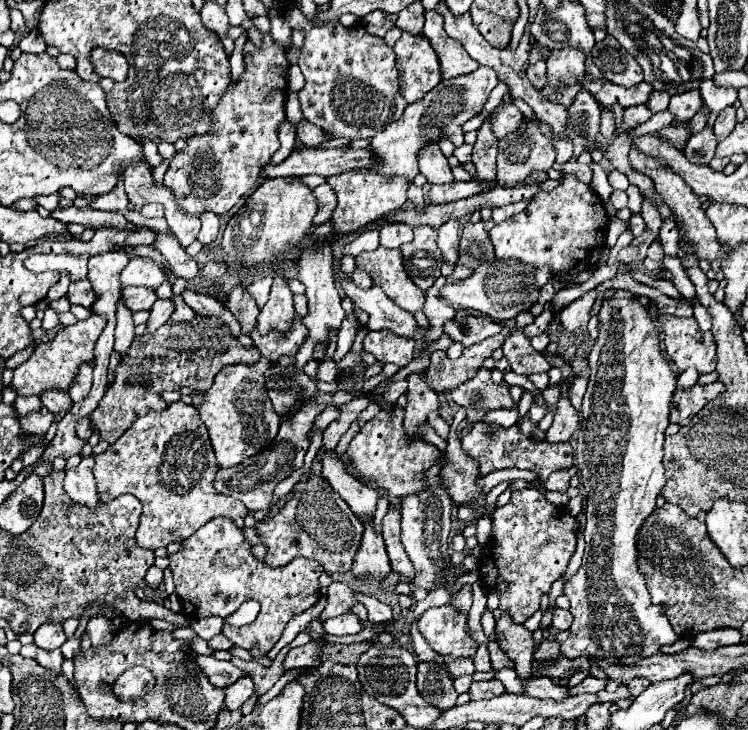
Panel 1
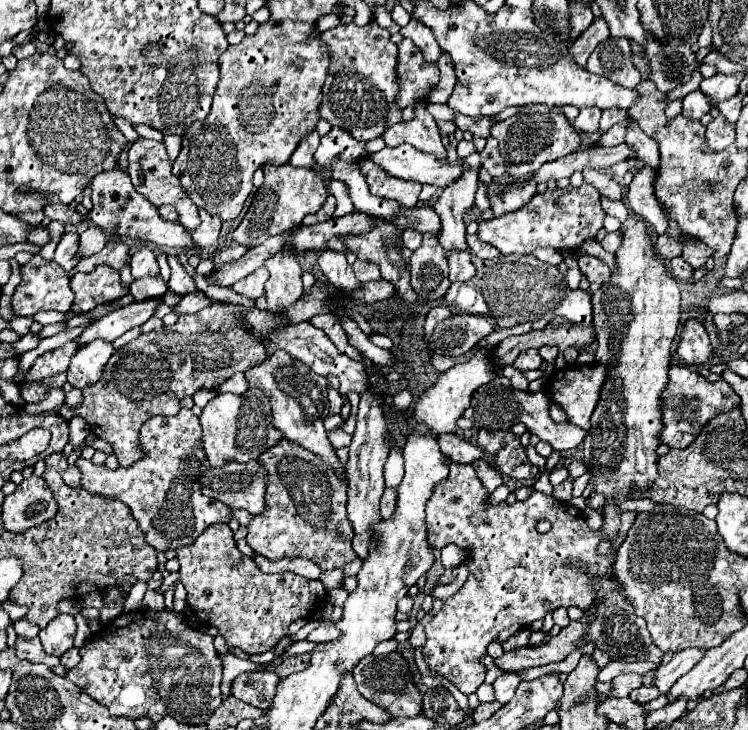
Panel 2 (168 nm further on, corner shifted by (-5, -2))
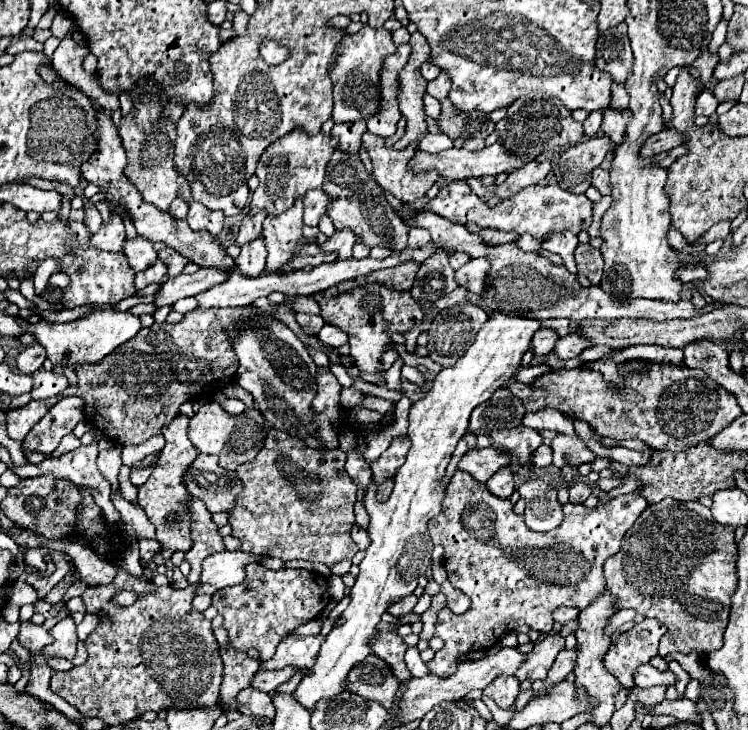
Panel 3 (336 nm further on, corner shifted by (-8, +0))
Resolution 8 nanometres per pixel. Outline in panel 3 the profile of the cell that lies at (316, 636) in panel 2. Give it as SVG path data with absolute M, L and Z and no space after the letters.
M290 635L282 639L282 643L276 647L276 653L268 661L260 661L262 669L278 671L286 667L294 669L310 669L314 667L314 659L318 657L318 649L324 643L324 635L316 637L300 637L300 635Z

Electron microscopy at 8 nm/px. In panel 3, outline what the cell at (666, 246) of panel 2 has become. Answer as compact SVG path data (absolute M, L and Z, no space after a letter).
M718 221L714 227L710 227L710 231L706 235L702 235L696 243L712 243L716 239L726 239L730 235L732 227L730 227L730 221Z

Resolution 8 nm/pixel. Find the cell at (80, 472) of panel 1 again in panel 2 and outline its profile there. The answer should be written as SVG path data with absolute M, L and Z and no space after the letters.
M71 465L65 473L63 473L63 481L71 487L71 489L79 489L81 487L81 473L75 465Z

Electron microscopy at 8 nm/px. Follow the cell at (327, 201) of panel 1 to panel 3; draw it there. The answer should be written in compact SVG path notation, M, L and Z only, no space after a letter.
M322 189L308 191L304 195L304 223L316 227L320 217L326 215L326 205L328 205L328 197L324 195Z

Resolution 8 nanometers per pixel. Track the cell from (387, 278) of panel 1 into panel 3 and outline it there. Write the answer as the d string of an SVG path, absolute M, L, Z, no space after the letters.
M336 147L334 155L330 157L330 167L326 167L326 183L322 185L322 191L326 191L330 199L326 215L332 219L338 231L344 227L352 229L358 235L358 241L368 247L390 245L394 251L402 251L406 247L408 225L390 207L382 187L374 181L372 175L368 175L358 157L350 157L340 147Z

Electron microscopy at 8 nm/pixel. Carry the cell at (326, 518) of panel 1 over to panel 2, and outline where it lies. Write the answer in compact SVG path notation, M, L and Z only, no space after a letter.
M287 439L263 453L259 461L269 471L269 483L265 489L265 511L247 527L249 547L271 561L303 557L317 563L323 571L343 569L357 559L351 549L355 531L347 519L347 483L321 457Z

